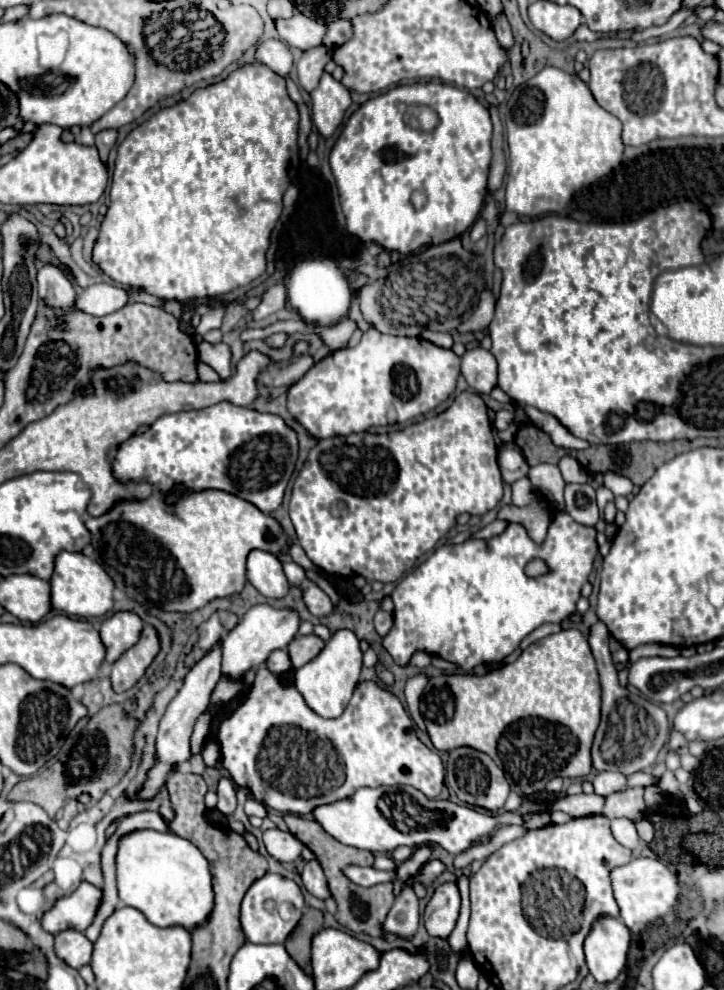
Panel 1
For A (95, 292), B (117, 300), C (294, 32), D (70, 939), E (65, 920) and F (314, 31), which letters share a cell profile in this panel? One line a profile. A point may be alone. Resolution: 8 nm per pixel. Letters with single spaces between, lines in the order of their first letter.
A B
C F
D
E

